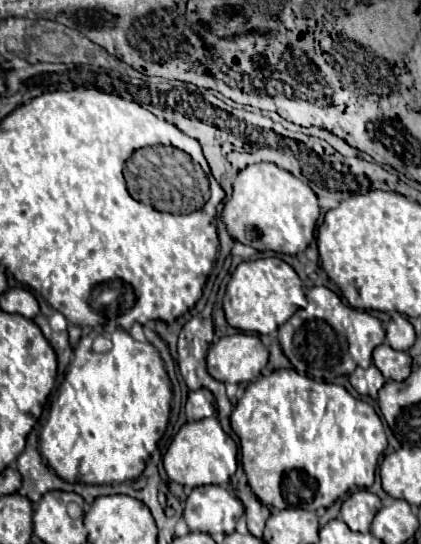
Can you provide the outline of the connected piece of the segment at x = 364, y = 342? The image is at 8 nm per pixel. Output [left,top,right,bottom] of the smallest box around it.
[279,286,385,382]

